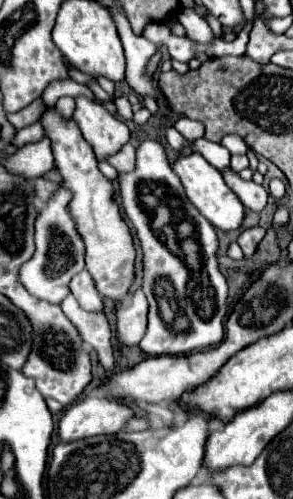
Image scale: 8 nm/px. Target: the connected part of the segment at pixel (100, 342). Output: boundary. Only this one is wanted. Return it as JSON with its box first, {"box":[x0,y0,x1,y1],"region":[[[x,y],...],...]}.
{"box":[61,294,115,372],"region":[[[69,294],[61,302],[63,314],[69,318],[69,322],[79,330],[79,336],[83,342],[91,348],[97,350],[99,360],[107,372],[115,370],[115,360],[113,360],[113,348],[111,348],[111,328],[107,322],[105,312],[87,312],[79,306],[79,302]]]}

